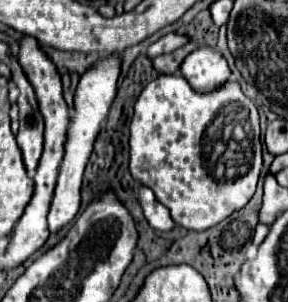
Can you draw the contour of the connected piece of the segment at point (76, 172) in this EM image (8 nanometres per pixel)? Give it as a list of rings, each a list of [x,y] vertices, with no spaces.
[[[112,54],[112,56],[102,58],[96,66],[92,66],[92,70],[84,72],[84,76],[80,78],[80,84],[76,88],[76,96],[74,96],[74,118],[70,120],[70,128],[68,128],[66,154],[64,154],[64,162],[60,166],[60,176],[58,176],[58,184],[56,184],[50,214],[48,214],[50,234],[56,234],[60,228],[70,224],[80,210],[82,174],[84,174],[86,162],[90,158],[92,144],[94,144],[94,140],[100,132],[100,126],[108,114],[108,108],[116,96],[118,76],[120,76],[120,58],[116,54]]]

